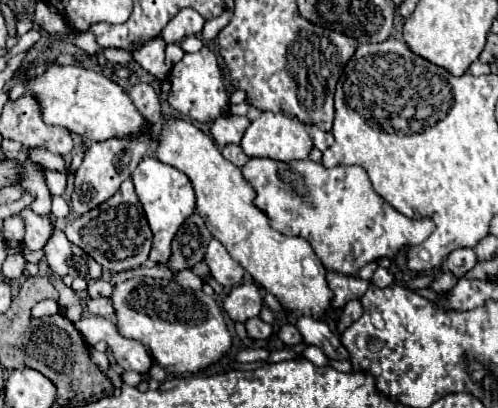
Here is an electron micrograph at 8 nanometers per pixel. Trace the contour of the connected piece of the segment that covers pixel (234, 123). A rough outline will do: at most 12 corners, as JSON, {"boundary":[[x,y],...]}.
{"boundary":[[218,117],[210,133],[220,147],[240,143],[248,117]]}

